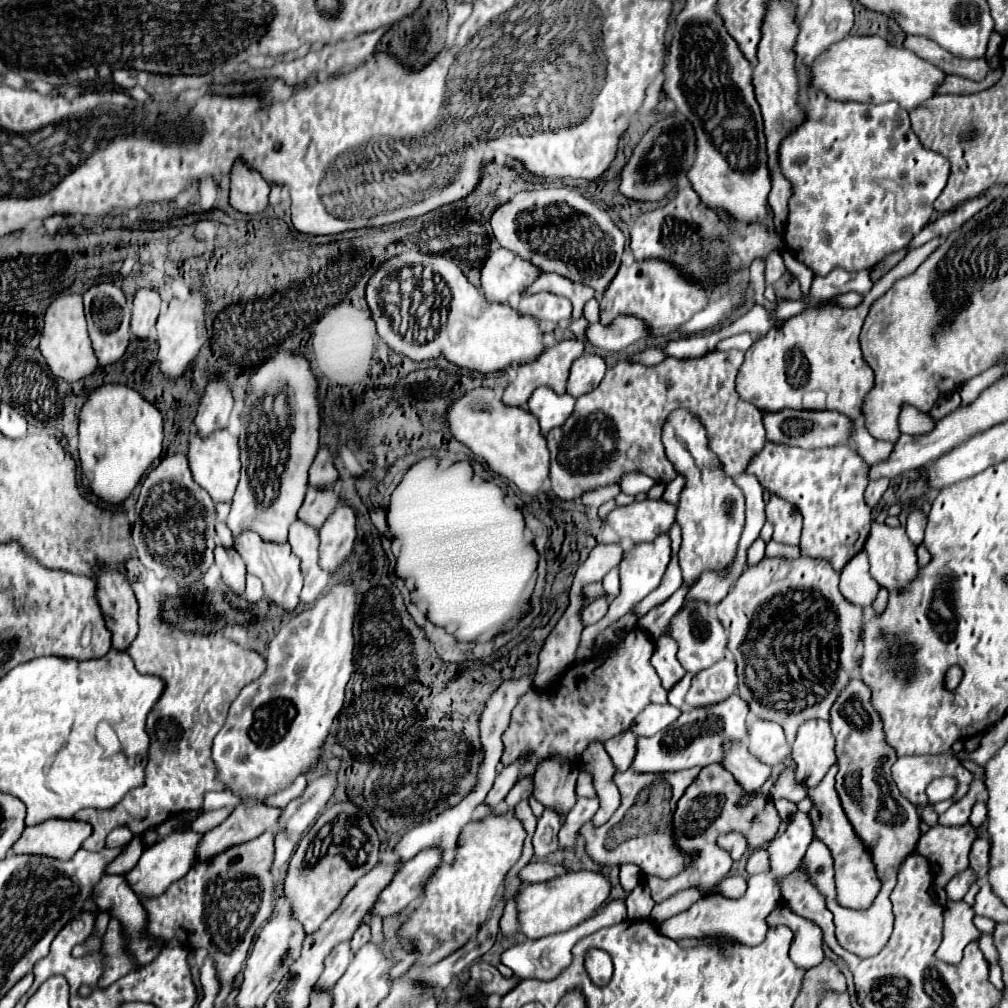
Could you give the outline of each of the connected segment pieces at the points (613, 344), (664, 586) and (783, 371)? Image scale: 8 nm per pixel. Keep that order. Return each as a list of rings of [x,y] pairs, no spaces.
[[[619,317],[613,327],[605,325],[587,325],[585,337],[591,345],[607,349],[607,351],[623,351],[637,339],[649,337],[649,327],[637,317]]]
[[[671,555],[671,561],[669,561],[669,565],[667,565],[667,571],[665,571],[667,575],[663,575],[663,581],[661,581],[661,585],[653,591],[653,593],[649,593],[643,601],[639,601],[637,605],[635,605],[635,613],[641,617],[641,615],[645,615],[651,607],[655,607],[655,605],[659,605],[659,603],[663,603],[669,595],[673,595],[677,589],[679,589],[679,585],[683,583],[683,577],[681,577],[681,567],[679,567],[679,563],[677,563],[677,555]]]
[[[935,237],[927,241],[923,247],[911,249],[899,265],[895,265],[885,274],[887,279],[875,283],[871,291],[864,295],[859,307],[849,309],[835,303],[823,303],[813,311],[803,311],[775,325],[763,339],[757,339],[745,353],[745,363],[739,369],[737,389],[743,401],[753,403],[757,409],[771,411],[779,411],[783,407],[803,409],[803,399],[807,393],[823,391],[827,395],[827,411],[837,411],[857,421],[863,415],[865,395],[875,385],[873,371],[863,359],[859,347],[859,333],[869,313],[869,307],[885,294],[897,279],[905,277],[907,273],[913,273],[913,269],[923,261],[923,257],[937,249],[939,243],[941,237]]]

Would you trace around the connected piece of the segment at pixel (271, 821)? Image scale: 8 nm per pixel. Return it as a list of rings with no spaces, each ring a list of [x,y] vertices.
[[[239,805],[233,813],[215,829],[207,831],[203,841],[199,843],[199,861],[211,859],[221,853],[229,845],[239,845],[259,837],[265,831],[277,827],[283,809],[267,807],[267,805]]]

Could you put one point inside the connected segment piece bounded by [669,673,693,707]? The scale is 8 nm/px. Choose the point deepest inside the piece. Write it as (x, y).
(677, 695)

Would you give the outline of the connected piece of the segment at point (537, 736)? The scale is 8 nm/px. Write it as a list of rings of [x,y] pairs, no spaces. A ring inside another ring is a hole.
[[[635,629],[625,635],[625,641],[615,647],[615,653],[605,653],[567,669],[553,691],[529,691],[523,695],[513,711],[511,727],[503,735],[503,765],[527,757],[527,751],[535,751],[535,761],[523,765],[521,775],[525,777],[533,775],[535,765],[547,757],[573,761],[591,741],[607,741],[621,731],[627,731],[647,705],[667,703],[667,691],[661,687],[661,679],[651,665],[651,655],[653,643],[641,629]]]

